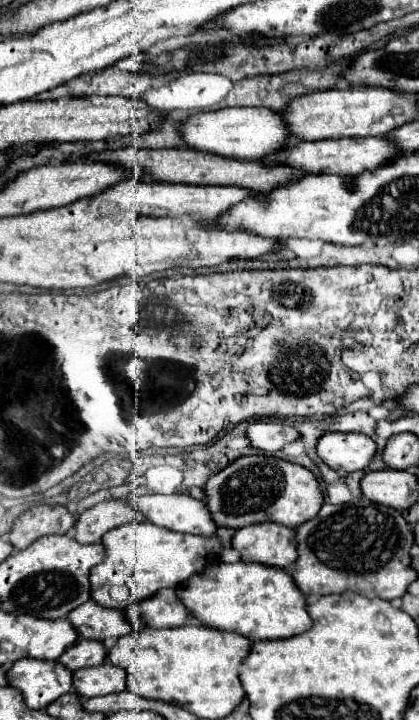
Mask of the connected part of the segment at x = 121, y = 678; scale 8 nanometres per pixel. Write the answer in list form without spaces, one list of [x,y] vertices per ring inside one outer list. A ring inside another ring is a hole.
[[[110,663],[98,667],[86,667],[74,671],[74,691],[84,699],[120,693],[126,689],[126,671],[122,667],[110,667]]]

